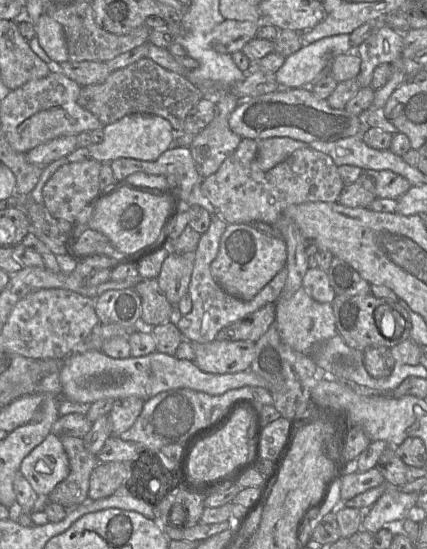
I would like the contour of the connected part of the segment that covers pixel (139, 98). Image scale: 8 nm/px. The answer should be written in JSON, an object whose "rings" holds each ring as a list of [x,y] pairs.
{"rings":[[[144,57],[125,68],[112,72],[103,83],[82,87],[77,103],[96,116],[103,126],[128,115],[146,114],[165,118],[174,131],[178,131],[182,129],[188,112],[202,97],[201,90],[186,77]]]}

